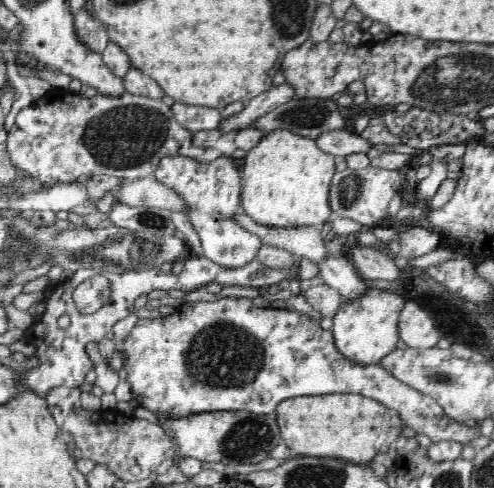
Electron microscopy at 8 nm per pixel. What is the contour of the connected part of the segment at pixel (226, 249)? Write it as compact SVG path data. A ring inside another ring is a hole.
M183 155L168 156L157 163L154 178L171 187L175 193L179 194L179 197L185 199L185 210L181 211L189 216L193 228L199 234L207 259L227 269L239 269L257 259L262 240L256 234L241 228L232 219L234 214L241 210L240 197L242 193L241 173L235 167L232 157L221 156L205 163Z

